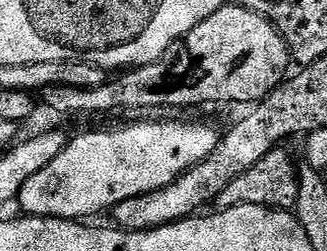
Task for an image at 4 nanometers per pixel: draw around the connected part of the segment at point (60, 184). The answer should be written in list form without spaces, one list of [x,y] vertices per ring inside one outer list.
[[[129,122],[126,126],[113,126],[110,130],[89,130],[86,134],[70,137],[68,146],[47,164],[17,193],[16,201],[26,215],[35,218],[67,218],[89,220],[92,214],[112,211],[115,204],[131,200],[131,196],[143,196],[159,188],[167,188],[199,160],[205,160],[215,152],[219,130],[205,122]]]

